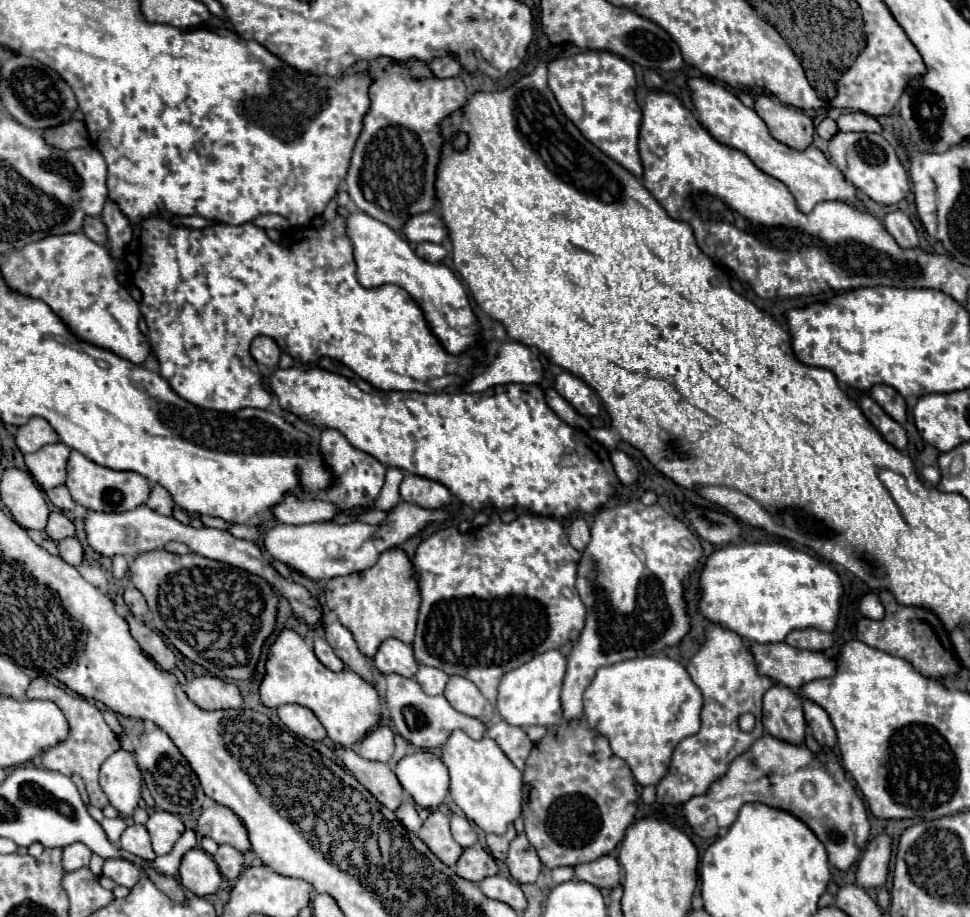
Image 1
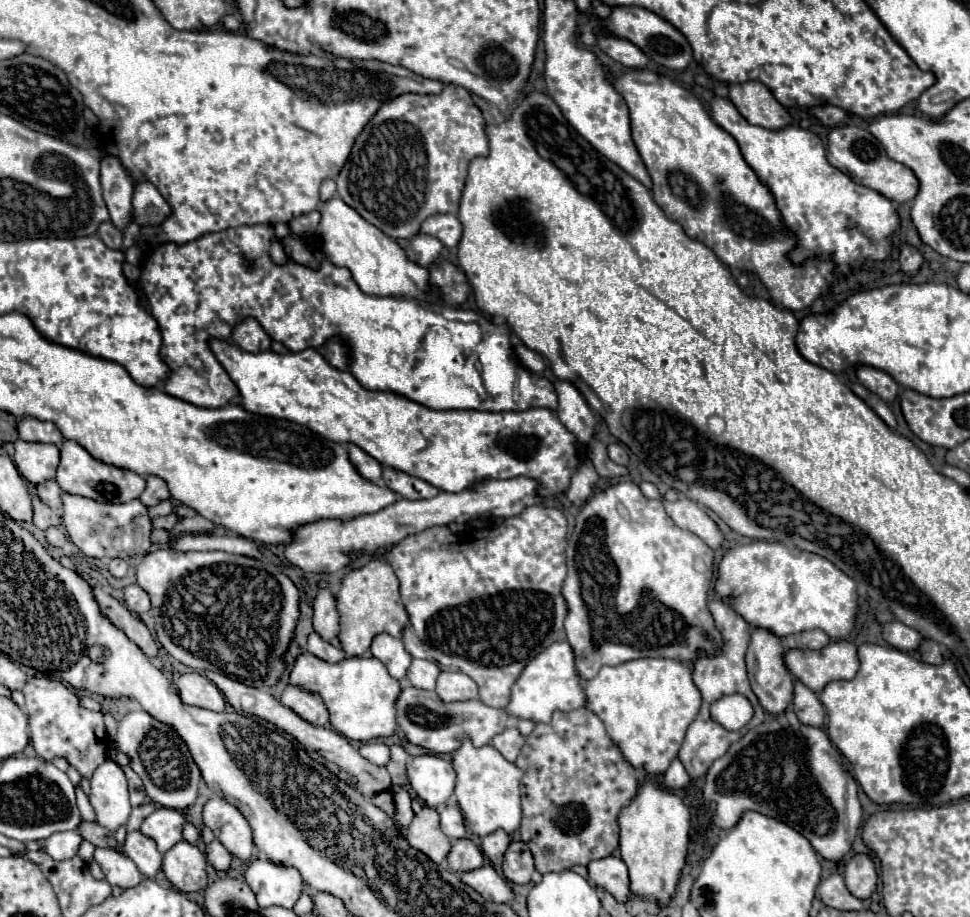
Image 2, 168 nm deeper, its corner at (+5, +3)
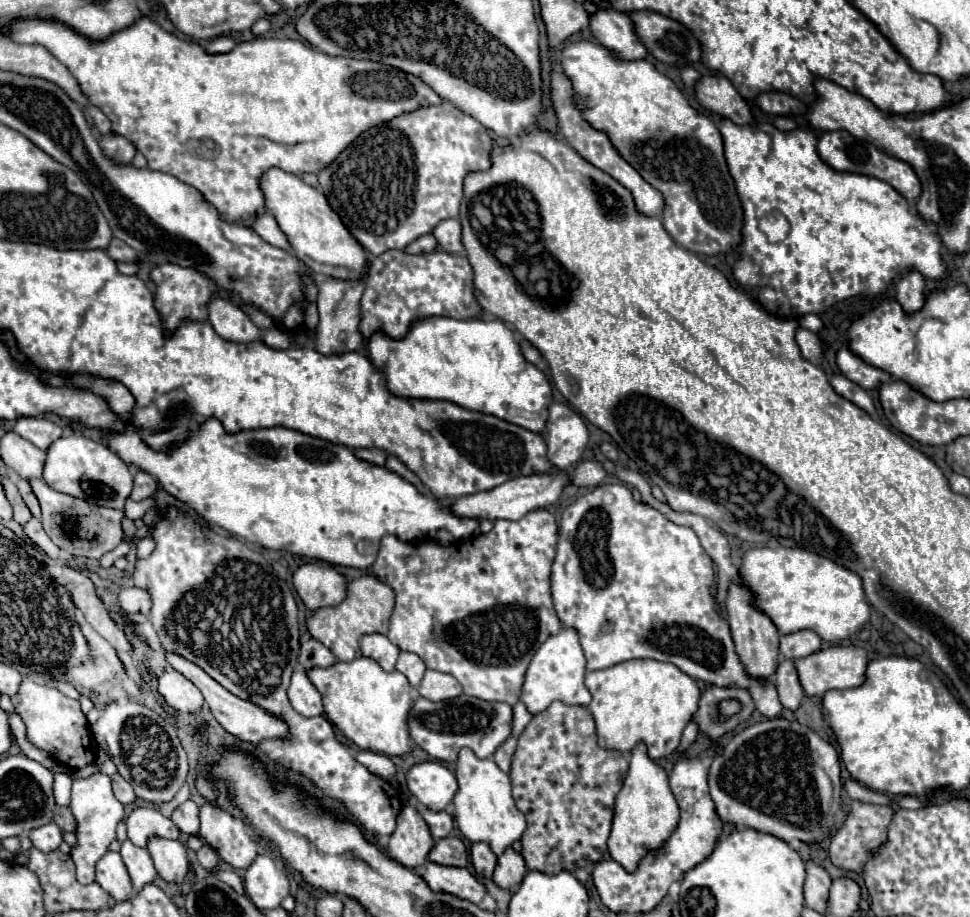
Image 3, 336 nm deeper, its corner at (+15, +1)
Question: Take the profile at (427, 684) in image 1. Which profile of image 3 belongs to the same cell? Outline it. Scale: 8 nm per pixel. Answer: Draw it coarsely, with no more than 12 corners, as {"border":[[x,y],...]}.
{"border":[[400,653],[396,669],[412,689],[426,673],[424,661],[414,653]]}

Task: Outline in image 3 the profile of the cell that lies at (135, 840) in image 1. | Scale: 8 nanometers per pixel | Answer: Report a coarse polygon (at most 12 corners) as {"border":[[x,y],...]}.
{"border":[[126,839],[120,855],[134,891],[158,877],[146,849]]}

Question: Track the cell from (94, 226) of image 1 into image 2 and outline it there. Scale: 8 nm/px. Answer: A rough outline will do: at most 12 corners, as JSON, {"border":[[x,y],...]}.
{"border":[[110,221],[100,225],[100,237],[110,249],[122,249],[122,231]]}

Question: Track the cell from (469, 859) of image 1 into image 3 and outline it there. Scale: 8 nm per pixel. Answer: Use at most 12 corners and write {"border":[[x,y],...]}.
{"border":[[458,837],[440,839],[428,859],[466,867],[468,853]]}

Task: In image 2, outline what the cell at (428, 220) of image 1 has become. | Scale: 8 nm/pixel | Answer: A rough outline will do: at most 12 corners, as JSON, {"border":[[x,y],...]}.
{"border":[[434,215],[426,219],[420,233],[440,239],[448,249],[462,237],[456,215]]}

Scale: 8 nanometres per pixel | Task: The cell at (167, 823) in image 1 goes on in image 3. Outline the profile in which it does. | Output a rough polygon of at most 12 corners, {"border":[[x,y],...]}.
{"border":[[148,807],[126,819],[128,839],[146,847],[150,837],[180,837],[172,819]]}

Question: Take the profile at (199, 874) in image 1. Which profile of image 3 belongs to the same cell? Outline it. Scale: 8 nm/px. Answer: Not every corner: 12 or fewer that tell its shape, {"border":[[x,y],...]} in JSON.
{"border":[[150,839],[158,875],[182,883],[188,863],[180,841]]}

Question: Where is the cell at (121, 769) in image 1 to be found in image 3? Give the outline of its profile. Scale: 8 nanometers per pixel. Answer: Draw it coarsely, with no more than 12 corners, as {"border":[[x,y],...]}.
{"border":[[110,777],[72,783],[78,821],[70,857],[82,885],[116,839],[124,805]]}

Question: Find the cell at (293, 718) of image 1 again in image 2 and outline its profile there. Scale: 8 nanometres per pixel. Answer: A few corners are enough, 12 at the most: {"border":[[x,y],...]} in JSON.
{"border":[[288,685],[280,701],[314,725],[328,725],[316,693]]}

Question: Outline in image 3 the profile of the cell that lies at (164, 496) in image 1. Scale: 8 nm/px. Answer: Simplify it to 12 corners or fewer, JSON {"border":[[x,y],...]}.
{"border":[[138,471],[130,499],[142,501],[156,493],[152,475]]}

